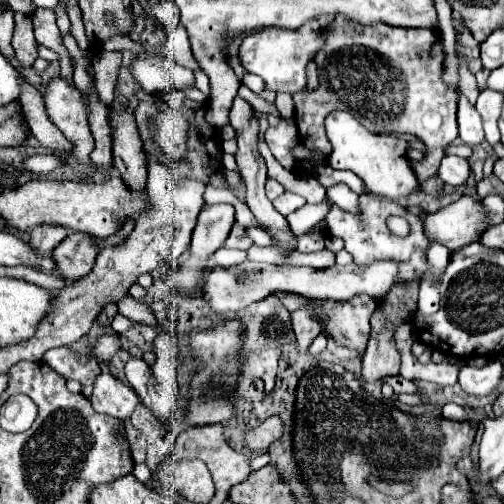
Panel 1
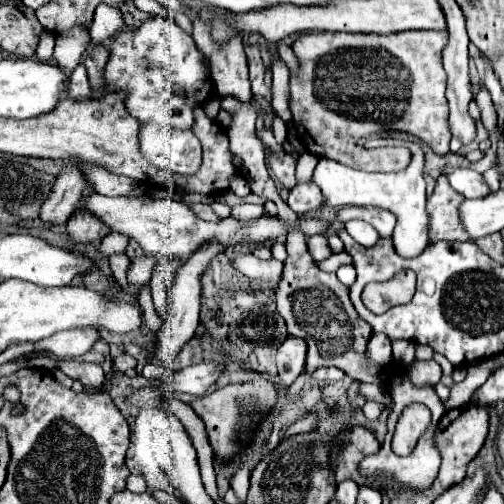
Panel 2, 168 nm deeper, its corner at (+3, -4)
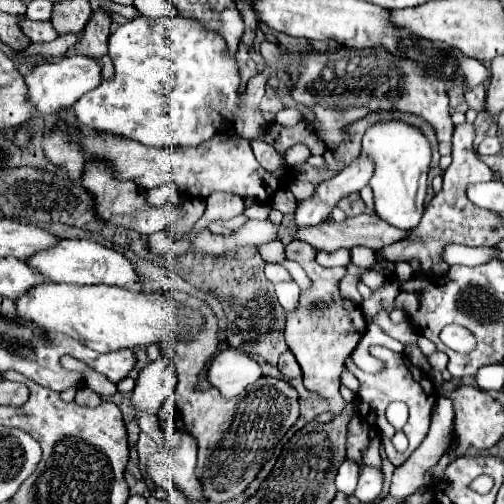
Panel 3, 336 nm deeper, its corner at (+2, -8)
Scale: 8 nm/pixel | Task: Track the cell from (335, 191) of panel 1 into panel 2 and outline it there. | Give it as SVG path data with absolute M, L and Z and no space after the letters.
M350 220L350 222L346 222L346 230L348 230L350 236L354 236L354 240L358 244L362 244L366 248L372 248L380 240L378 232L370 224L366 224L362 220Z

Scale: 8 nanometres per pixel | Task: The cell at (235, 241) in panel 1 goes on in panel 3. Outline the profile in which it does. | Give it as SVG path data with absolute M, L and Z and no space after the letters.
M267 262L265 264L265 276L271 280L271 282L281 282L281 280L291 280L289 272L279 266L279 264L273 264L273 262Z

